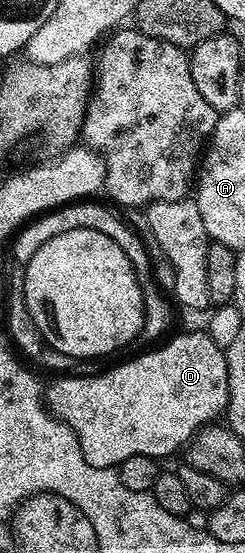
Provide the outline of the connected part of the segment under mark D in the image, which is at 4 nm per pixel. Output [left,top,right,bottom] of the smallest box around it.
[46,330,229,469]

